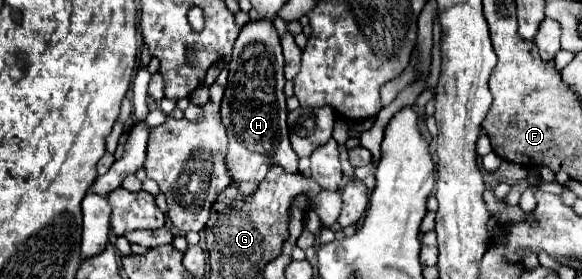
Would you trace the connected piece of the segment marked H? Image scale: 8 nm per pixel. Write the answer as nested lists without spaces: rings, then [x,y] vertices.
[[[257,19],[243,25],[233,45],[233,53],[229,57],[227,69],[229,69],[229,83],[221,103],[221,119],[229,135],[229,155],[225,163],[229,167],[233,183],[239,185],[243,193],[251,193],[263,181],[271,165],[281,165],[285,171],[295,173],[299,163],[297,153],[293,153],[289,145],[289,133],[287,133],[287,107],[285,107],[285,93],[283,93],[285,77],[283,77],[283,55],[281,55],[279,35],[269,19]]]

